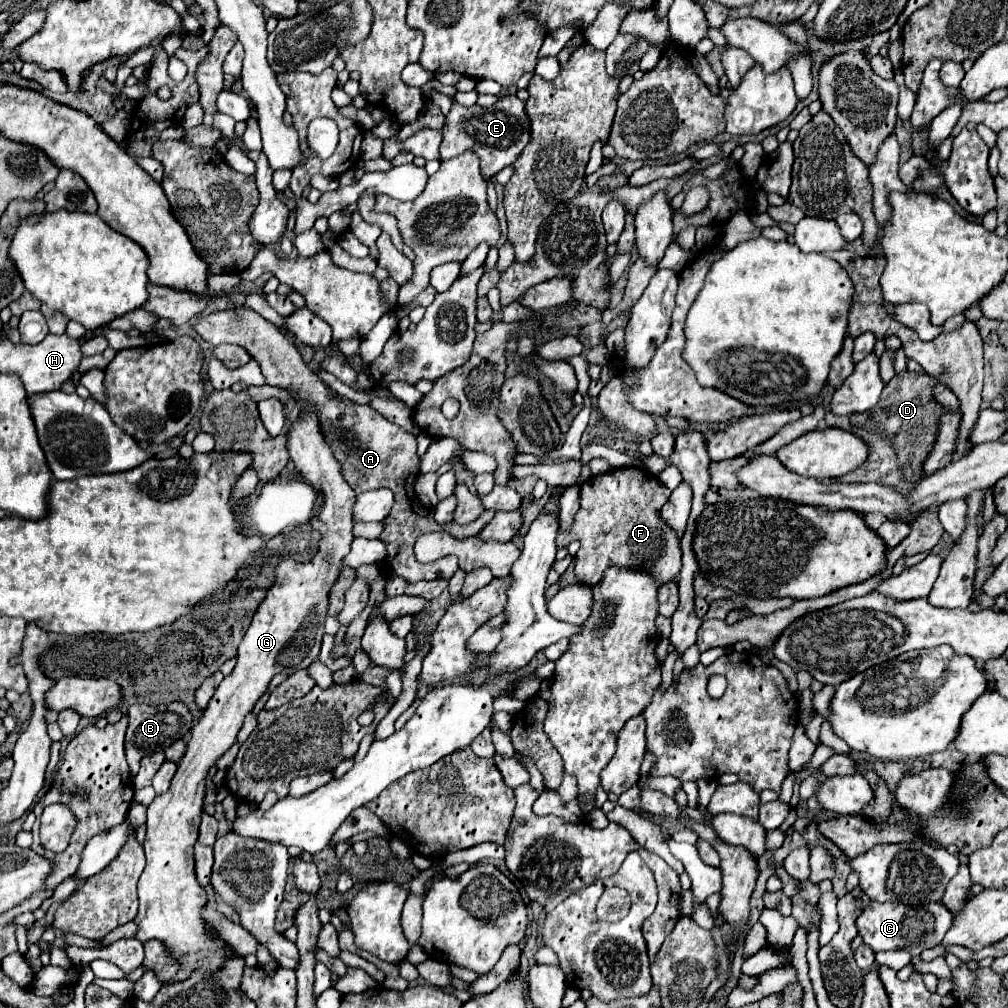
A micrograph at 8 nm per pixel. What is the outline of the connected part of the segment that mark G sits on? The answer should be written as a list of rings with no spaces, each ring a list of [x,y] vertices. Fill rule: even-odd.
[[[297,416],[295,420],[287,422],[287,450],[305,482],[315,486],[325,496],[321,512],[311,518],[311,526],[321,532],[319,552],[307,564],[299,564],[295,560],[291,562],[291,558],[281,560],[277,568],[277,580],[267,592],[263,604],[259,604],[253,622],[239,644],[237,666],[229,676],[223,678],[209,706],[203,710],[203,716],[191,730],[187,752],[179,762],[169,792],[155,796],[147,808],[147,838],[143,844],[147,864],[137,884],[137,938],[141,942],[151,938],[161,940],[165,948],[181,960],[181,966],[189,966],[191,970],[219,970],[223,966],[223,958],[227,958],[231,952],[221,938],[211,936],[211,932],[205,928],[205,920],[199,916],[199,910],[207,902],[207,894],[195,878],[193,844],[199,834],[207,772],[235,744],[245,716],[265,694],[271,678],[279,672],[293,674],[317,660],[325,632],[329,590],[345,566],[343,560],[349,554],[349,542],[353,540],[351,504],[355,504],[355,492],[343,480],[339,462],[335,456],[331,456],[331,448],[327,448],[327,442],[323,442],[323,432],[319,432],[319,424],[315,424],[311,416]]]

